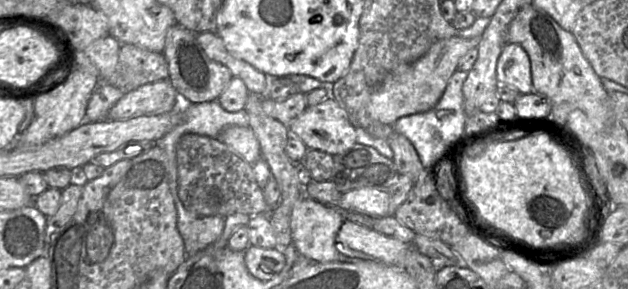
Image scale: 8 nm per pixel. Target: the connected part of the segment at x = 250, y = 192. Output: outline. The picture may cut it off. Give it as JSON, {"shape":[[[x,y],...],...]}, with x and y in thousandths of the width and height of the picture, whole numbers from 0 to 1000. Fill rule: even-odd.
{"shape":[[[307,460],[293,464],[285,481],[282,498],[282,578],[283,578],[283,675],[293,716],[304,737],[317,751],[352,747],[355,754],[376,737],[387,737],[396,744],[398,751],[406,744],[427,744],[430,758],[430,737],[433,734],[433,727],[422,696],[419,654],[416,654],[409,637],[403,592],[403,571],[392,561],[387,547],[384,547],[376,526],[366,516],[360,498],[352,491],[347,478],[336,478],[331,471],[322,471]]]}

